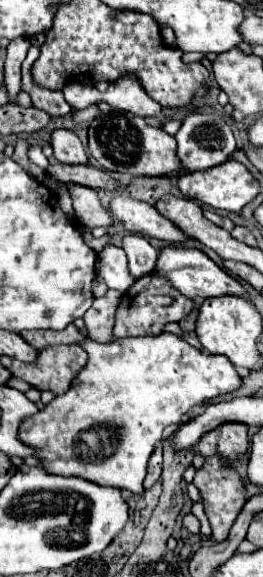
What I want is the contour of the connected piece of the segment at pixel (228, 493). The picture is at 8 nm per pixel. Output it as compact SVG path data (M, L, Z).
M215 454L215 456L209 456L205 458L205 464L195 472L195 478L193 478L193 484L197 486L199 494L201 494L201 500L203 500L203 506L205 506L205 514L209 518L209 524L211 524L211 530L213 530L213 540L217 542L223 542L237 518L237 514L241 512L243 504L247 502L247 492L245 492L245 484L237 472L237 468L229 462L225 462L223 456Z

